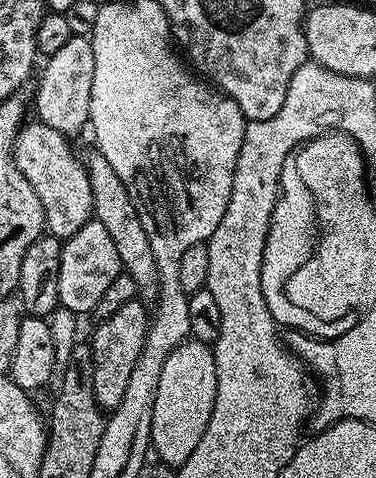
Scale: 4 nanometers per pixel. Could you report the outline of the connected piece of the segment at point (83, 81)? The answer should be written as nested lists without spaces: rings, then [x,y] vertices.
[[[72,35],[54,53],[47,56],[45,69],[37,82],[37,116],[42,124],[59,130],[66,138],[73,138],[76,132],[86,131],[91,114],[91,81],[95,79],[95,50],[88,35]]]

